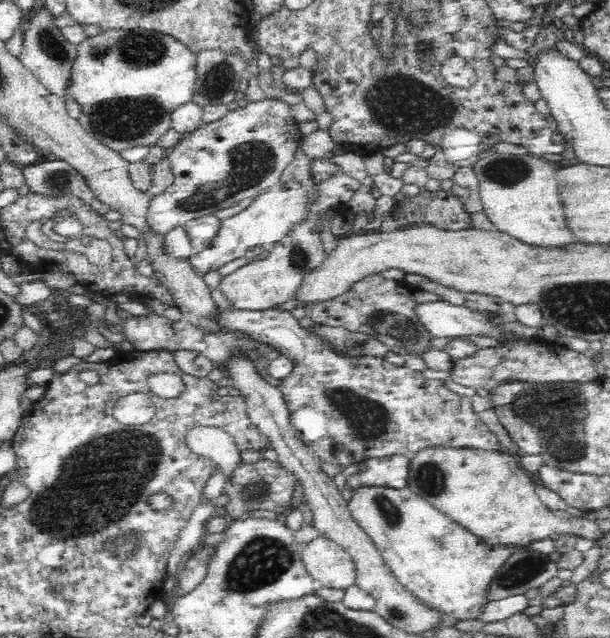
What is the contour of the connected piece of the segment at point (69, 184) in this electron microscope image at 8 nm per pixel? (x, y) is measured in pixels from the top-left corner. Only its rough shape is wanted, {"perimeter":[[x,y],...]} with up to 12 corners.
{"perimeter":[[66,161],[21,165],[29,192],[77,198],[103,215],[98,200]]}

